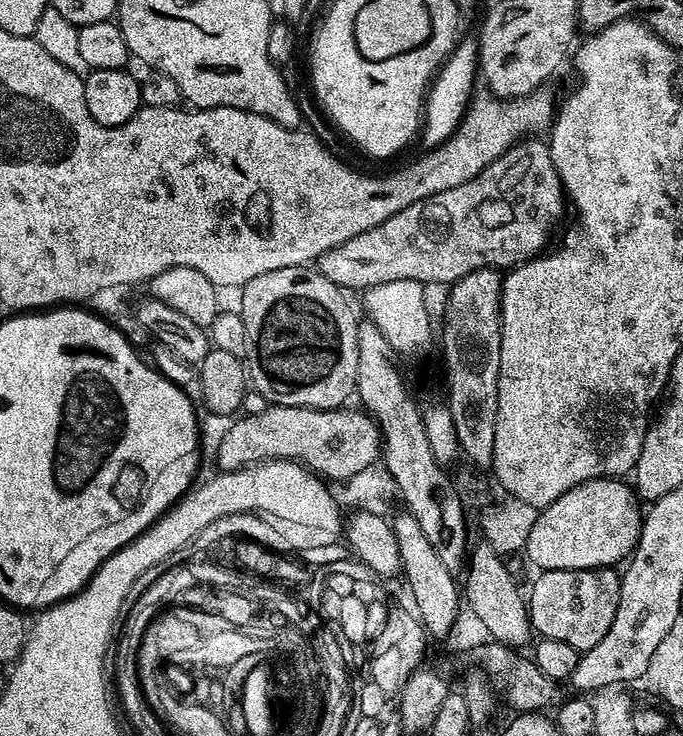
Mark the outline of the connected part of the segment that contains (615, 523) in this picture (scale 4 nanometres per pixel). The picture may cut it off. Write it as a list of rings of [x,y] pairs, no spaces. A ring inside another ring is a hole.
[[[620,478],[591,480],[574,486],[562,498],[558,498],[549,508],[539,513],[533,529],[530,530],[526,555],[537,564],[537,569],[550,570],[586,570],[587,568],[610,568],[627,561],[631,557],[636,543],[640,540],[640,521],[642,504],[631,483]]]

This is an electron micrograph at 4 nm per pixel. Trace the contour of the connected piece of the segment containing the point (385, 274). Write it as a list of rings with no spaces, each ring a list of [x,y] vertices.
[[[521,138],[508,147],[497,160],[490,162],[482,174],[454,186],[454,190],[442,190],[430,198],[398,210],[384,224],[374,226],[322,254],[318,270],[338,287],[351,290],[367,290],[382,282],[417,280],[419,284],[444,284],[451,286],[479,268],[511,270],[541,255],[549,247],[552,227],[564,216],[566,193],[558,178],[558,170],[552,161],[552,151],[540,138]]]

